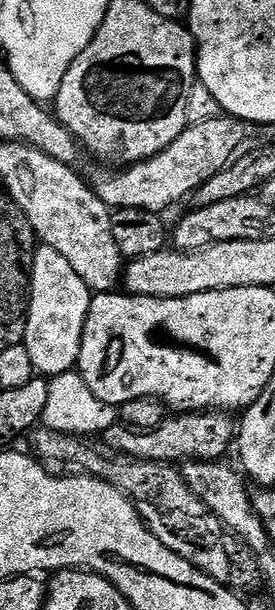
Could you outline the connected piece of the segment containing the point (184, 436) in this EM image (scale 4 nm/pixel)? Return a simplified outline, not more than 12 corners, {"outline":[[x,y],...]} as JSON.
{"outline":[[223,411],[122,423],[101,441],[112,454],[163,465],[226,458],[237,425]]}

